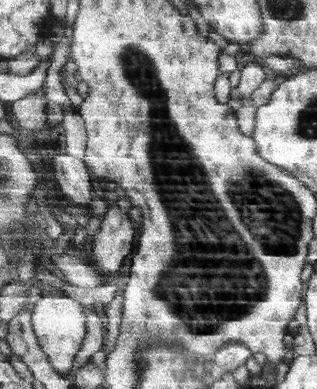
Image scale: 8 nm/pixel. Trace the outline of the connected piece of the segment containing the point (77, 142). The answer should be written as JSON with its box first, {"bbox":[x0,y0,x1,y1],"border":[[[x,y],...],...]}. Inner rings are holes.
{"bbox":[61,104,89,160],"border":[[[71,104],[62,107],[64,112],[61,125],[65,129],[67,155],[83,160],[87,153],[89,138],[84,118],[74,110]]]}

